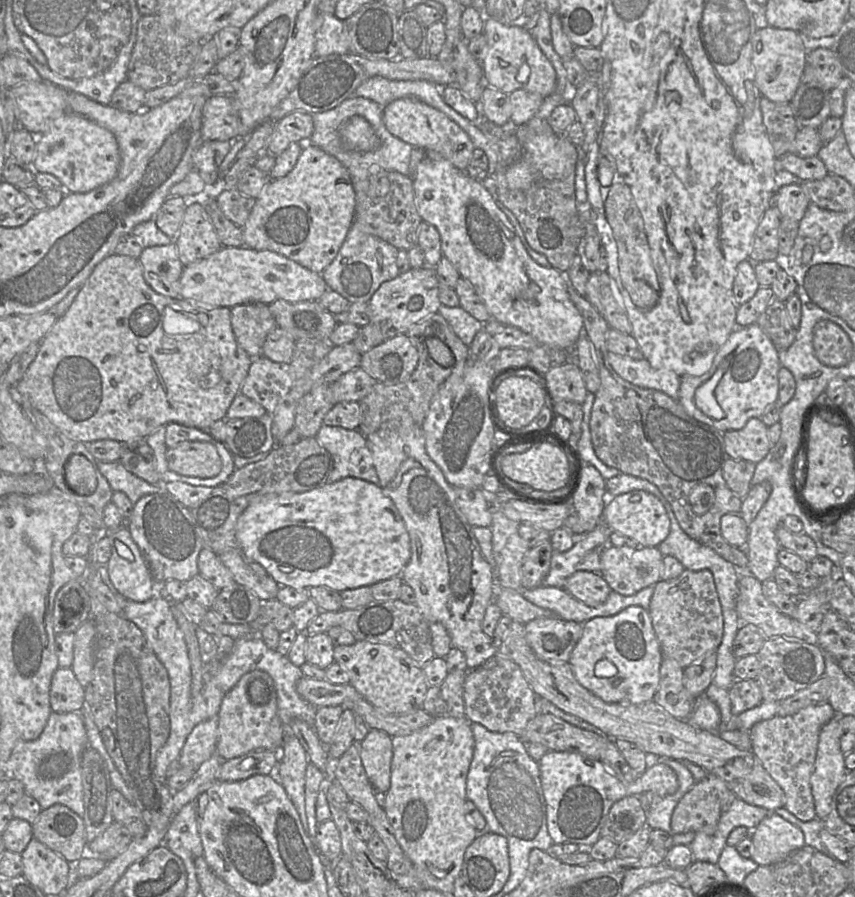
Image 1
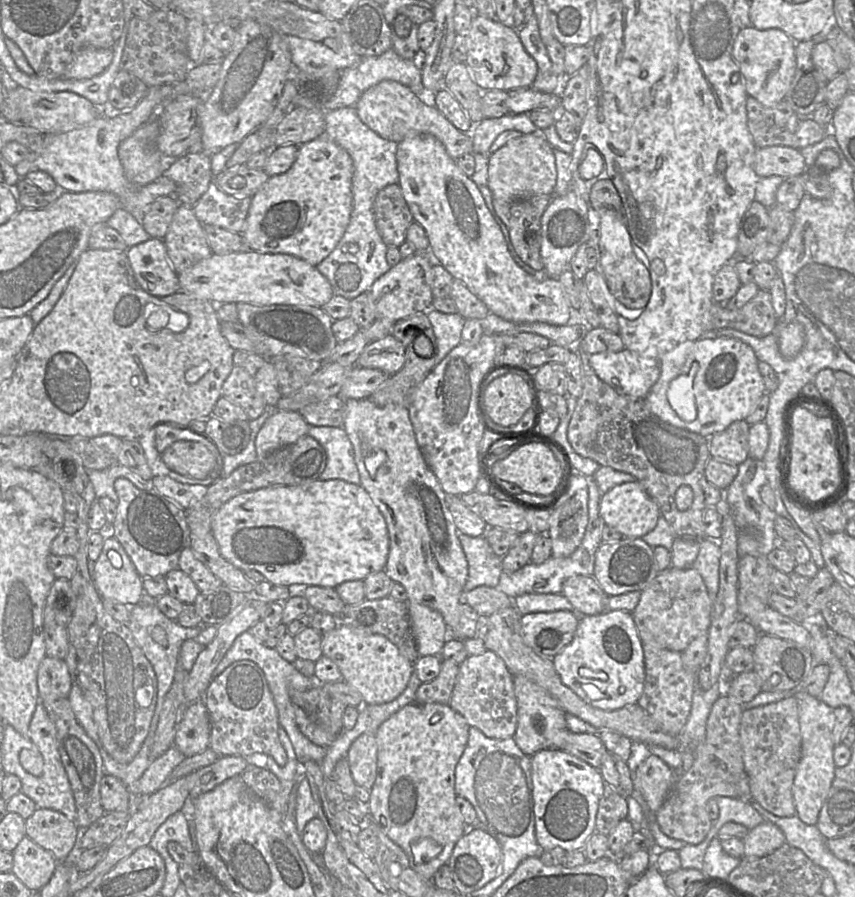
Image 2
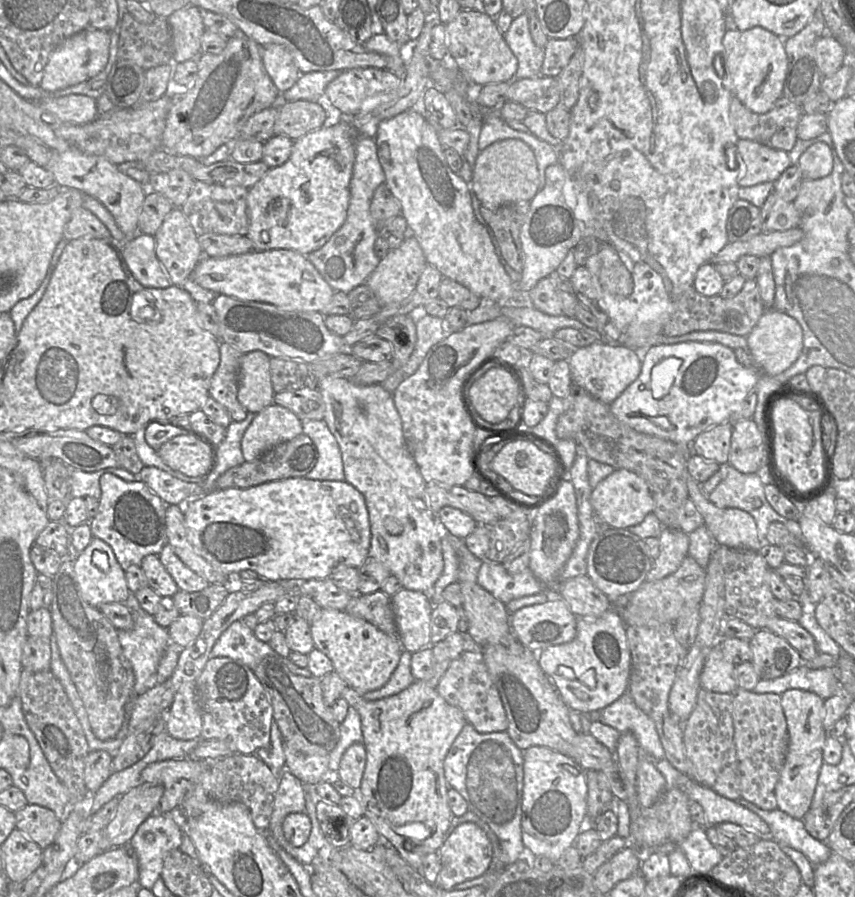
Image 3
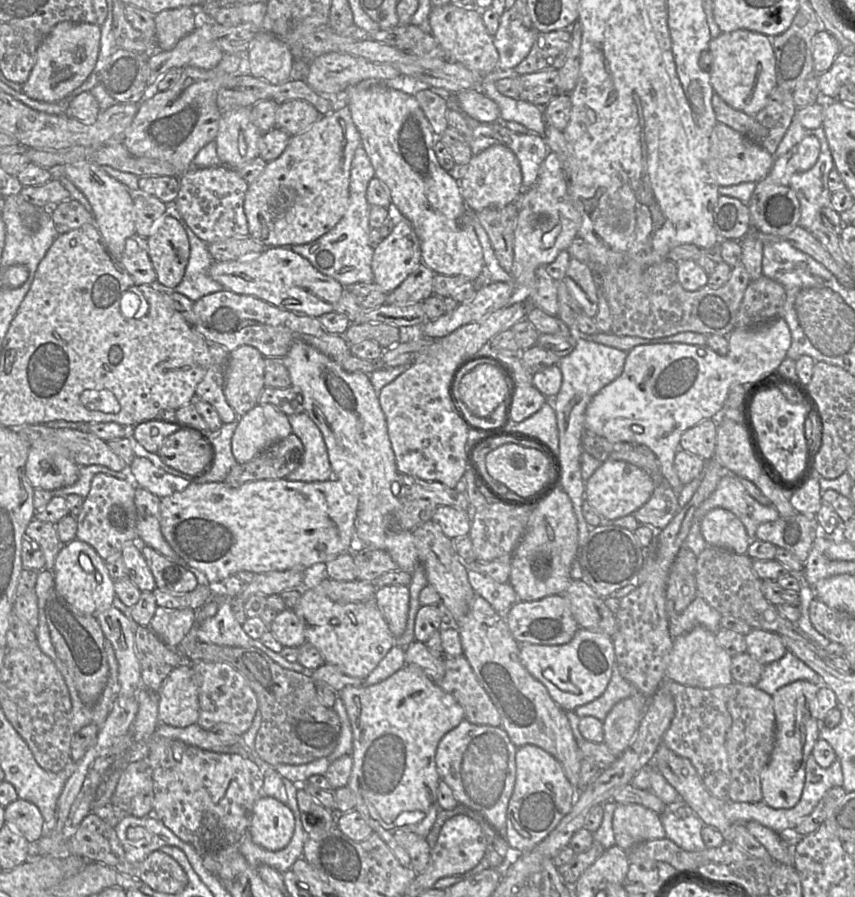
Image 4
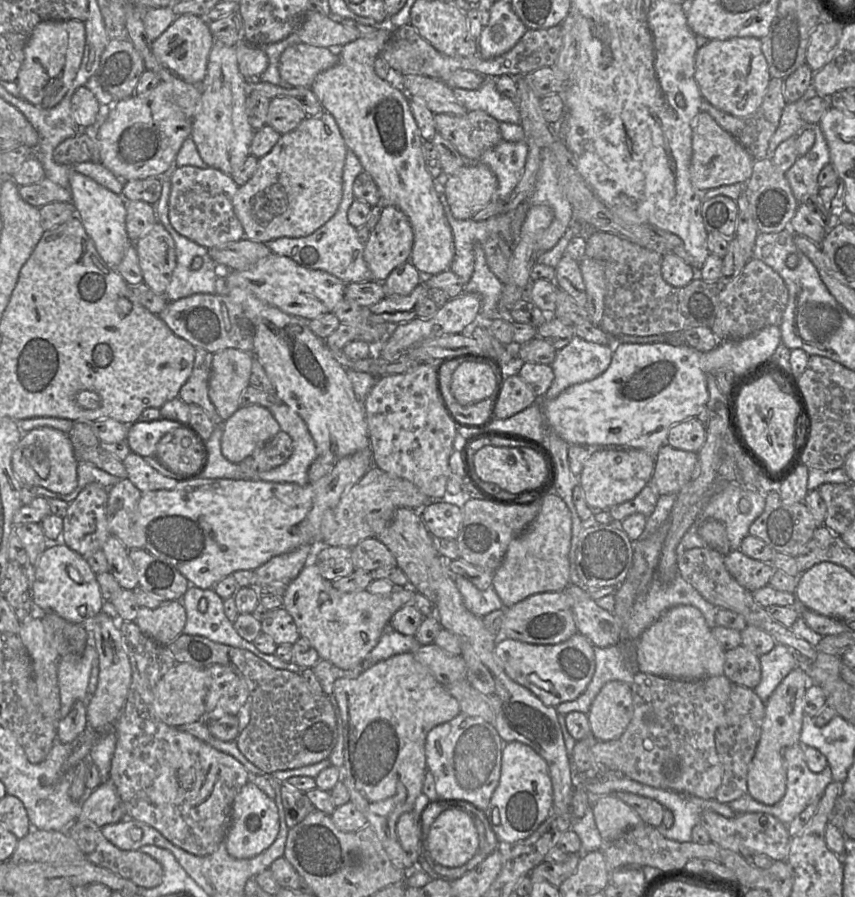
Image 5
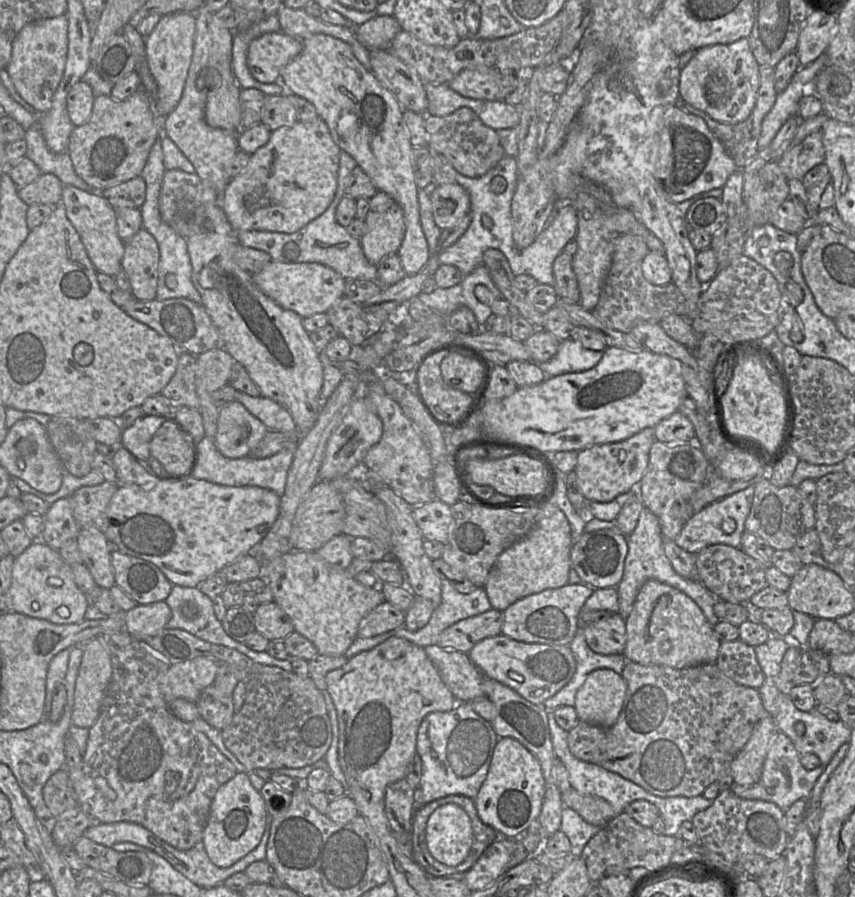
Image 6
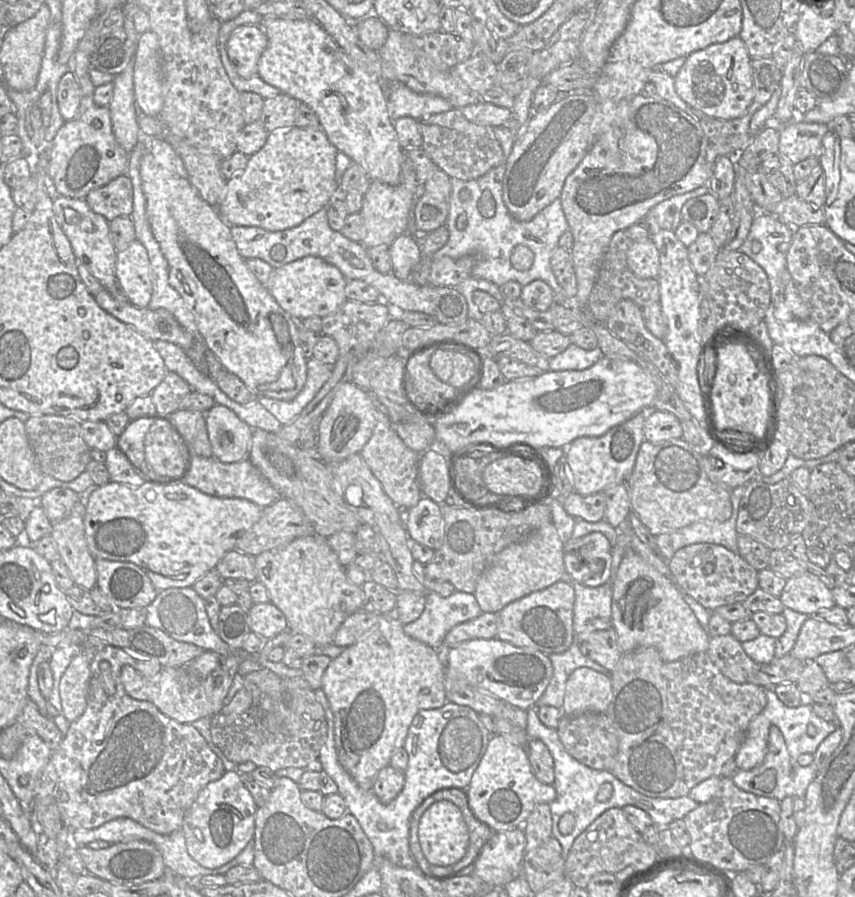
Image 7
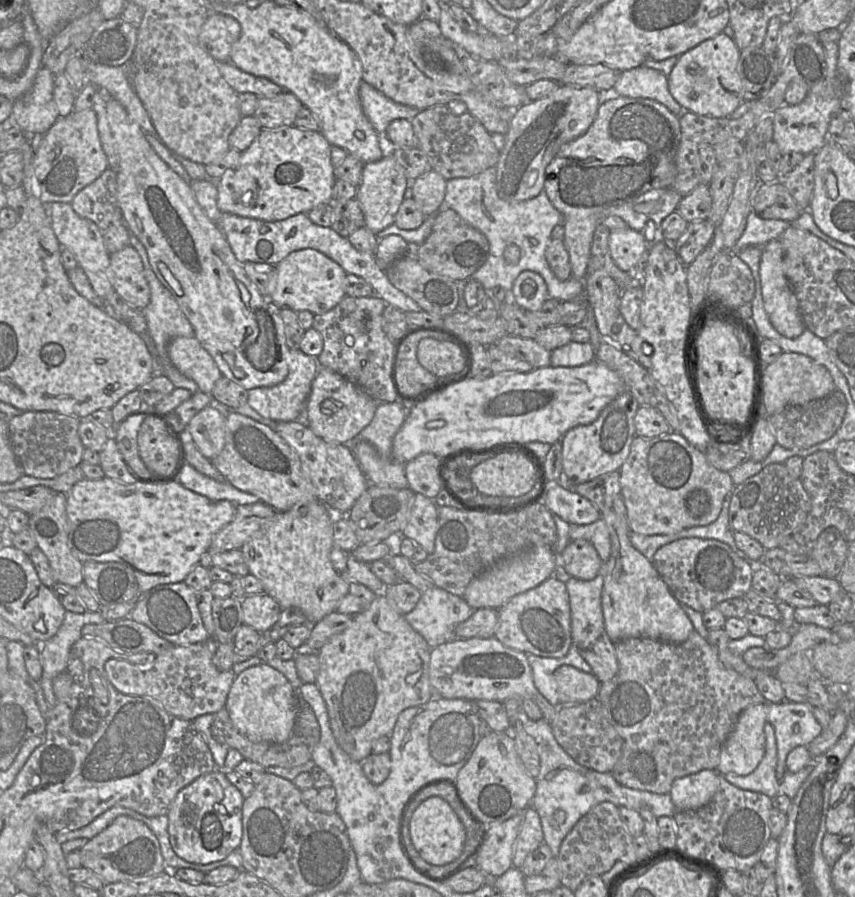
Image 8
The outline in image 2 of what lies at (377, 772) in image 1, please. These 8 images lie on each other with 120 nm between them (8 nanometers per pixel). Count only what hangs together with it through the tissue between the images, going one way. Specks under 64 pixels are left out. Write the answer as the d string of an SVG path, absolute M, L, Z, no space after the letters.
M363 734L350 746L346 759L355 784L370 790L377 777L377 742L375 734Z

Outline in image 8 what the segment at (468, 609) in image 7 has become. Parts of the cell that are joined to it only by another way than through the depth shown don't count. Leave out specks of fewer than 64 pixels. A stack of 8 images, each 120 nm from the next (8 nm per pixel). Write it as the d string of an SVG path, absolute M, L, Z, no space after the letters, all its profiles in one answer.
M436 586L424 591L405 619L431 649L456 639L455 629L473 613L463 597Z

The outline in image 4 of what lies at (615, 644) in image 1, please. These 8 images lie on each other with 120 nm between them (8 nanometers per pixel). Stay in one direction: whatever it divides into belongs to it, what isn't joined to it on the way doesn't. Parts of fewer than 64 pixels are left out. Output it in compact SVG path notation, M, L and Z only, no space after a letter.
M579 628L573 639L562 645L521 644L520 658L527 671L548 690L564 711L590 703L606 690L615 665L611 637Z

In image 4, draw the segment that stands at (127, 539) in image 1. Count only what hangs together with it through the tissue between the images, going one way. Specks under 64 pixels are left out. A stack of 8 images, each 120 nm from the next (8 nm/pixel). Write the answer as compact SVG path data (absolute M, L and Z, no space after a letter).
M77 539L64 544L52 569L56 591L80 612L97 616L113 606L114 580L105 560L86 542Z

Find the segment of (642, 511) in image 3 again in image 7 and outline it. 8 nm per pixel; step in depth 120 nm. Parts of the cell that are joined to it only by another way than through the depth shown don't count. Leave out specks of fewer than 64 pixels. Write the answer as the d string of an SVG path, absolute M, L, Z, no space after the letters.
M648 411L634 415L624 423L598 437L580 437L563 449L569 465L574 491L587 496L625 483L633 471L637 454L644 438L644 422Z

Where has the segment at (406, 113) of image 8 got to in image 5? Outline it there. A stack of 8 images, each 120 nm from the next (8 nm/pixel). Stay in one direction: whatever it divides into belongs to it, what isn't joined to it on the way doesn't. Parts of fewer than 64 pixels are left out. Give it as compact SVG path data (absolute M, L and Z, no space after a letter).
M485 77L478 89L454 88L453 93L467 111L481 110L499 122L521 124L517 102L501 94L496 88L495 81L494 77Z

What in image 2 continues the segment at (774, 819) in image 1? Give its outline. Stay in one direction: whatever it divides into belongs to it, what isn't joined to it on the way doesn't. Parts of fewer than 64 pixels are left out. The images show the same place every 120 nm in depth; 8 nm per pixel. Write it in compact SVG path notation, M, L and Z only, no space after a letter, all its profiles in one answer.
M764 821L749 830L743 839L745 857L763 857L785 844L785 836L775 824Z

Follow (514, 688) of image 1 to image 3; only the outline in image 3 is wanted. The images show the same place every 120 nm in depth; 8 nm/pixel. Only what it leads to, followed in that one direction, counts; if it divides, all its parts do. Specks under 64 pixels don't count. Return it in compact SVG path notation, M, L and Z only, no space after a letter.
M464 651L452 660L440 679L436 691L450 705L458 708L467 723L479 733L504 732L508 727L506 712L499 691L490 677L482 651Z

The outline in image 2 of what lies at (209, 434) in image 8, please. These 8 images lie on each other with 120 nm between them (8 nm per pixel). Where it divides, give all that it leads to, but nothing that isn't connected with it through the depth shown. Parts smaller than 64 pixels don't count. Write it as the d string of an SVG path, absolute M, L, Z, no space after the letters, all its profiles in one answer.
M275 409L255 436L254 444L258 458L295 443L307 435L310 425L298 412Z

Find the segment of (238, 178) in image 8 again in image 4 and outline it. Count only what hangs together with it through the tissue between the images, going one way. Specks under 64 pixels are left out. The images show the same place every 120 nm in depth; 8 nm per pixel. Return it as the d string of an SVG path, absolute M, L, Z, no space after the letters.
M348 105L338 111L322 115L307 130L291 136L283 153L267 162L262 174L247 188L243 207L249 237L268 248L307 244L330 231L347 209L351 164L360 145L361 137Z

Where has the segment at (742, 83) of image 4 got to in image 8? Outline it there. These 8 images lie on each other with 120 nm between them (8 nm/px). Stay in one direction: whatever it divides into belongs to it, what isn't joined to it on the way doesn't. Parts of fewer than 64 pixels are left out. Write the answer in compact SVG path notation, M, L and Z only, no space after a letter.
M720 33L681 54L668 78L671 95L683 107L697 115L726 118L742 103L743 86L737 71L740 49L734 39Z

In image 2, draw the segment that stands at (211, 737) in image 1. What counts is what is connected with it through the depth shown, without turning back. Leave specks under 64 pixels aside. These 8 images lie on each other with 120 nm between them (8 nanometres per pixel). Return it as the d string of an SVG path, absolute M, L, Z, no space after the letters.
M204 702L190 703L176 731L175 746L185 757L194 756L209 748L210 732L210 719Z

